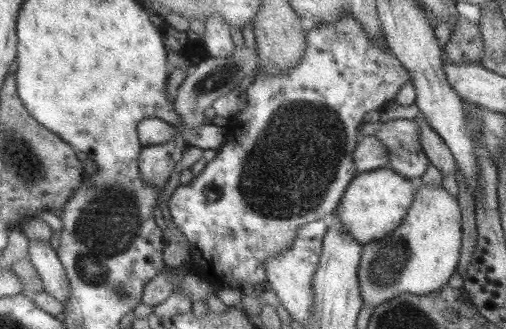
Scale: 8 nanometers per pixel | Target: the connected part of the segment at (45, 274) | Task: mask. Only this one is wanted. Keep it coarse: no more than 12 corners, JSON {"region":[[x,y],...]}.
{"region":[[30,240],[30,261],[43,291],[63,305],[70,280],[51,244]]}

